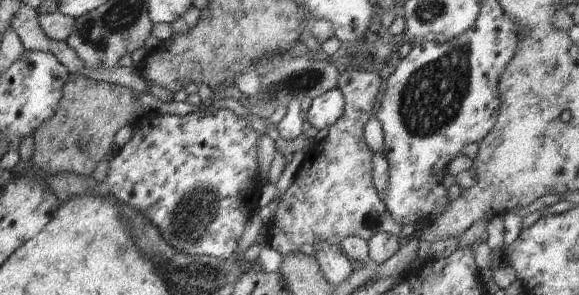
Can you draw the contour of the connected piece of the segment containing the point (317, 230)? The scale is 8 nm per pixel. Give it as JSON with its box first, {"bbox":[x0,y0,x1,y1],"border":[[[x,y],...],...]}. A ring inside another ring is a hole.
{"bbox":[268,68,402,257],"border":[[[348,68],[339,76],[337,86],[345,100],[344,112],[329,128],[329,134],[316,141],[306,153],[292,185],[283,194],[268,225],[268,244],[283,257],[302,251],[312,255],[314,244],[319,239],[338,245],[354,235],[365,241],[378,233],[401,235],[402,226],[392,218],[375,189],[373,152],[363,135],[366,122],[375,114],[384,81],[384,69]]]}

